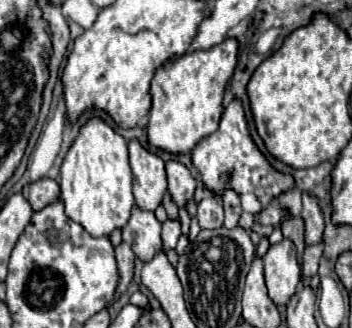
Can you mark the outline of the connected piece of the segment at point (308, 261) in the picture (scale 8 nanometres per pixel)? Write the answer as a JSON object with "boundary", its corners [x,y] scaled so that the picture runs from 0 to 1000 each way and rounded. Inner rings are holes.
{"boundary":[[[918,744],[872,750],[872,756],[866,756],[866,774],[861,774],[861,841],[866,841],[866,848],[901,841],[901,811],[906,811],[912,768],[918,768]]]}

